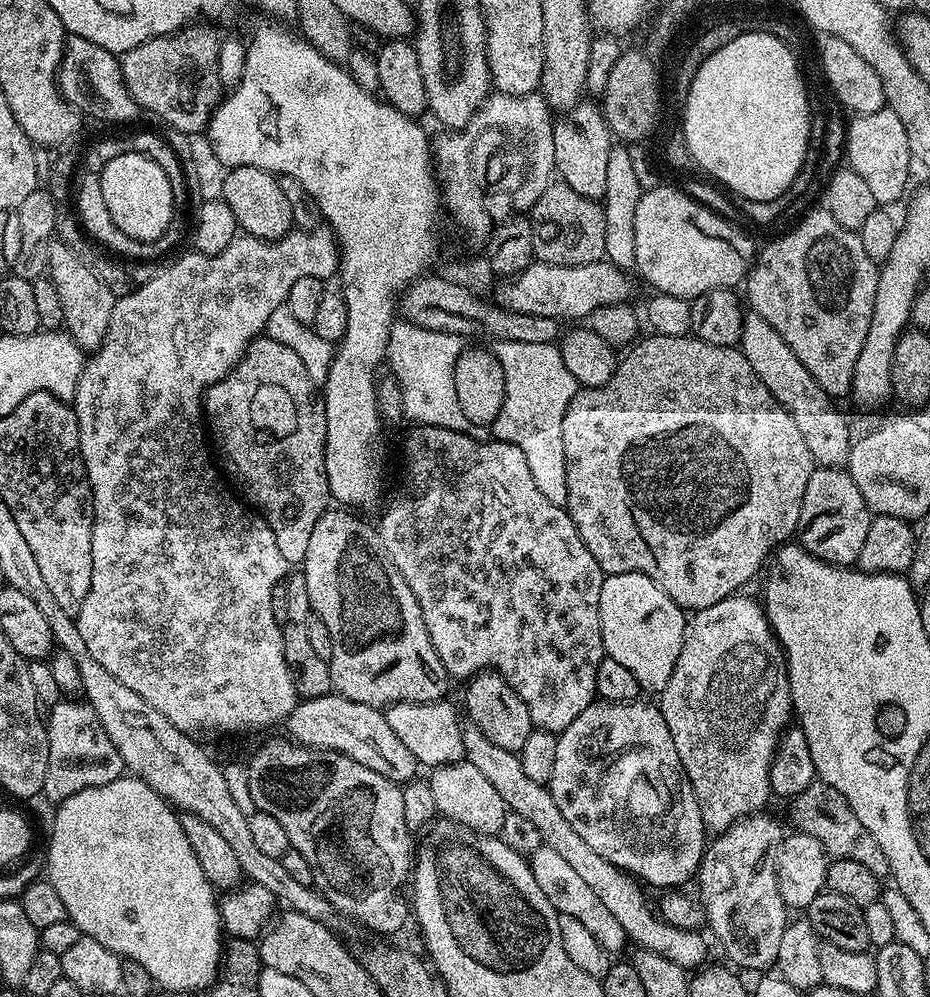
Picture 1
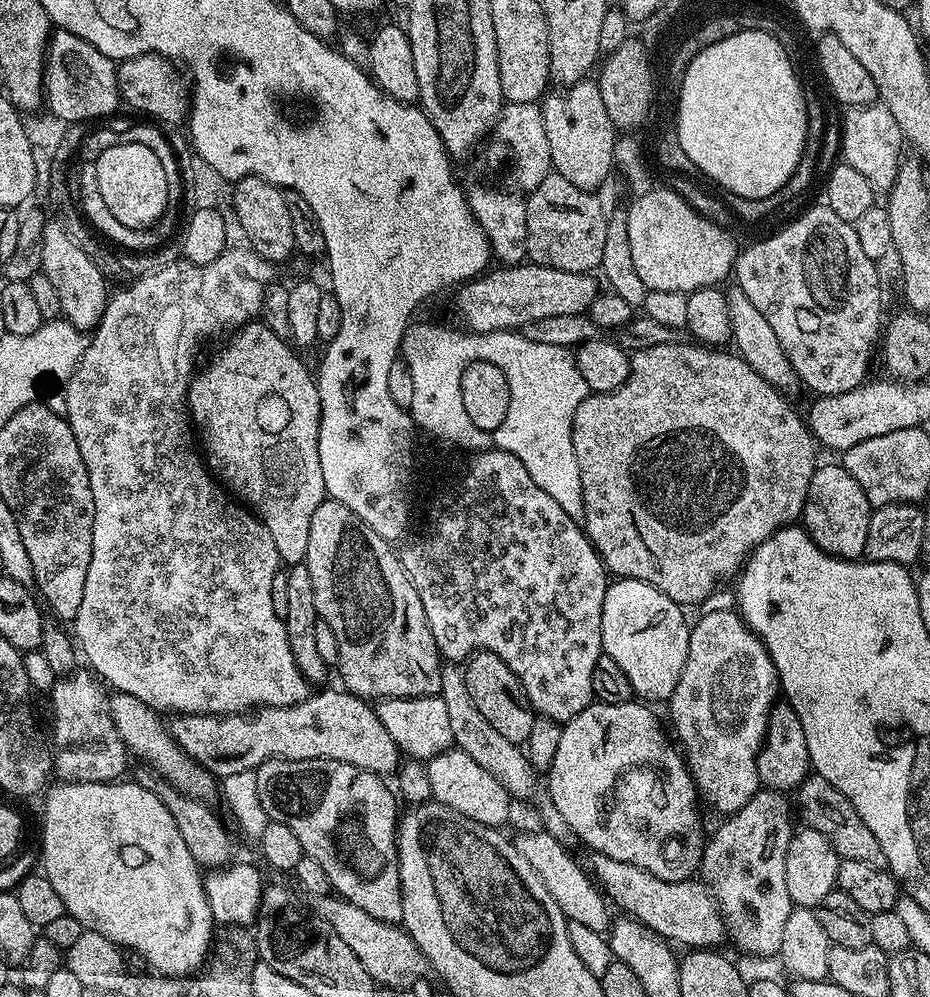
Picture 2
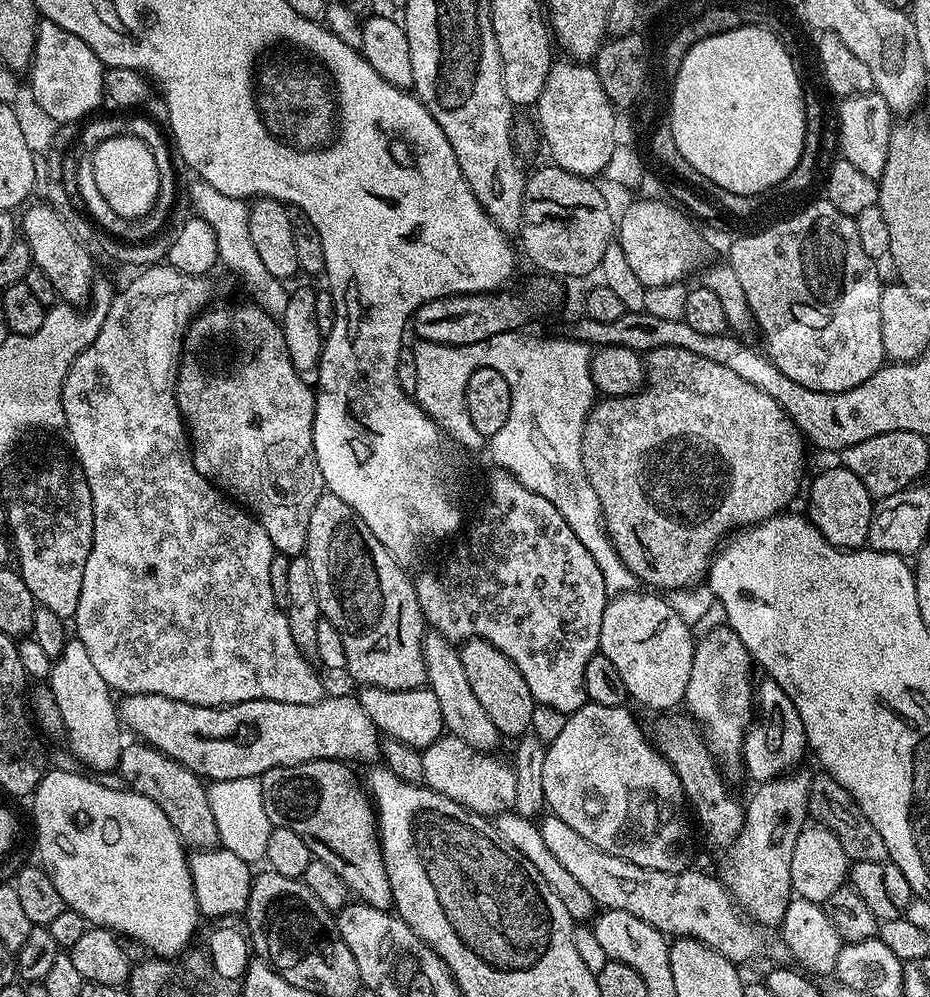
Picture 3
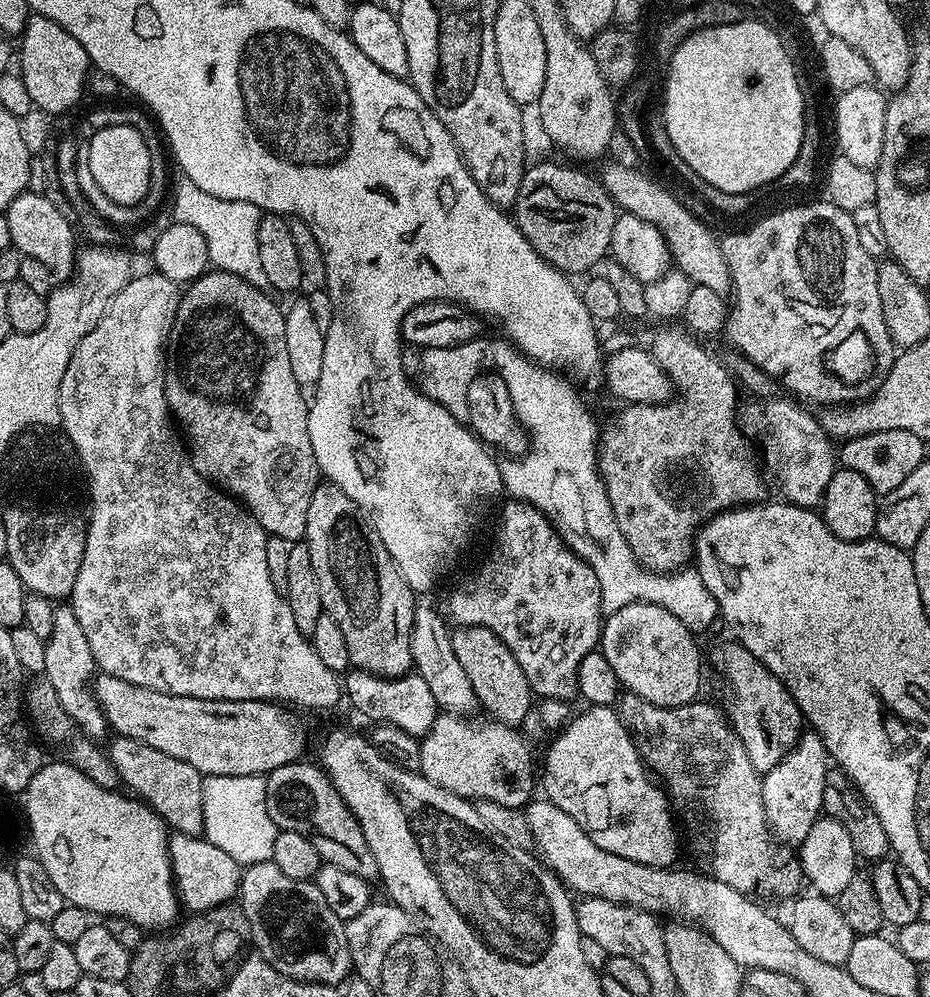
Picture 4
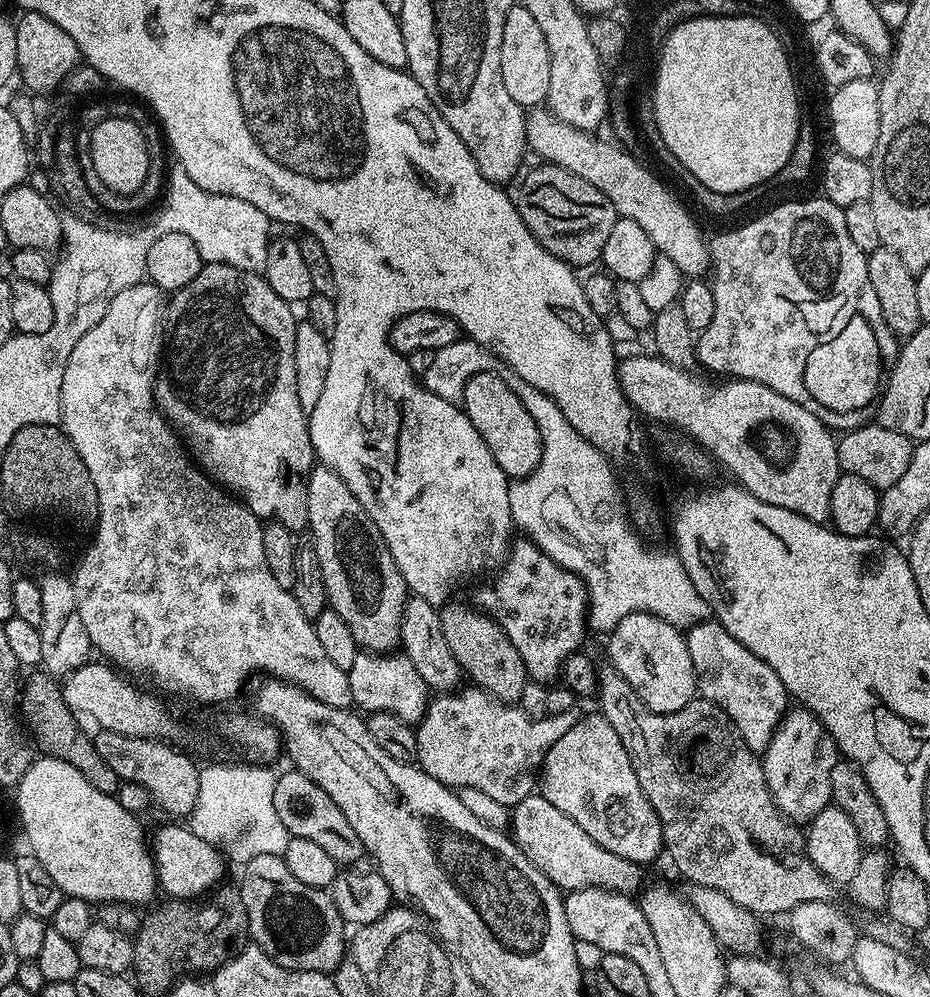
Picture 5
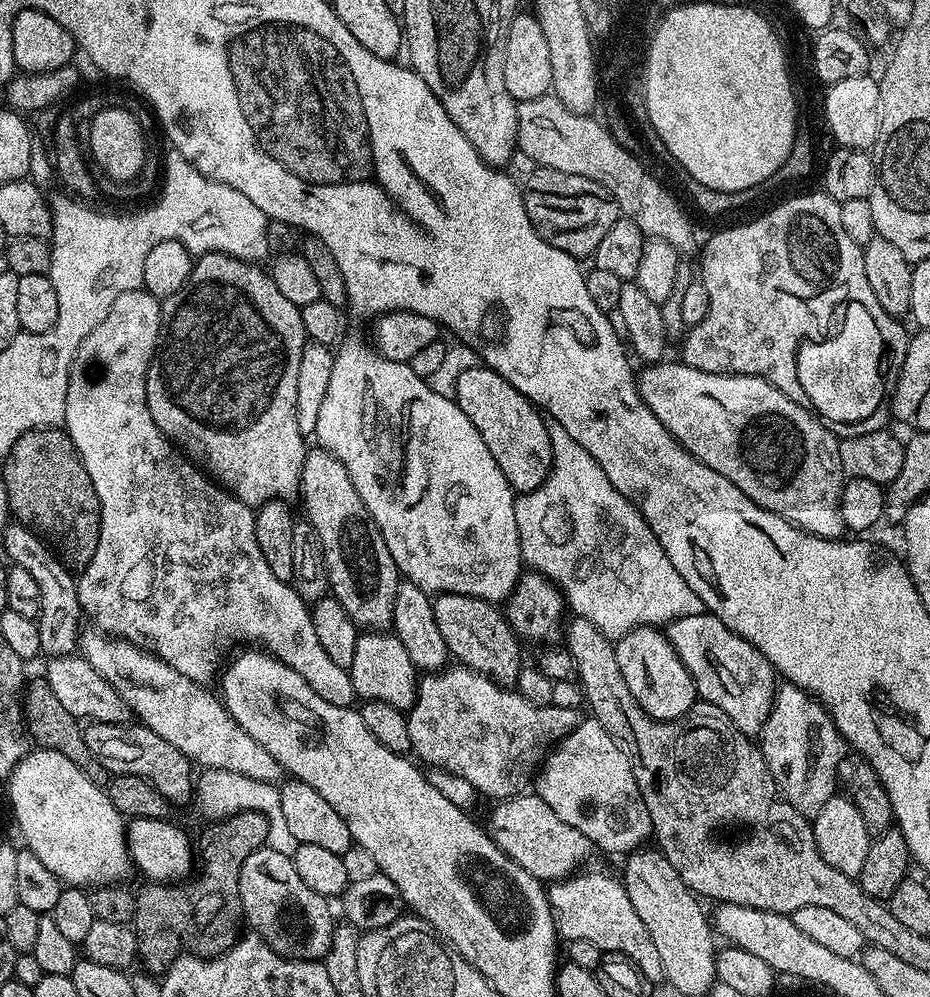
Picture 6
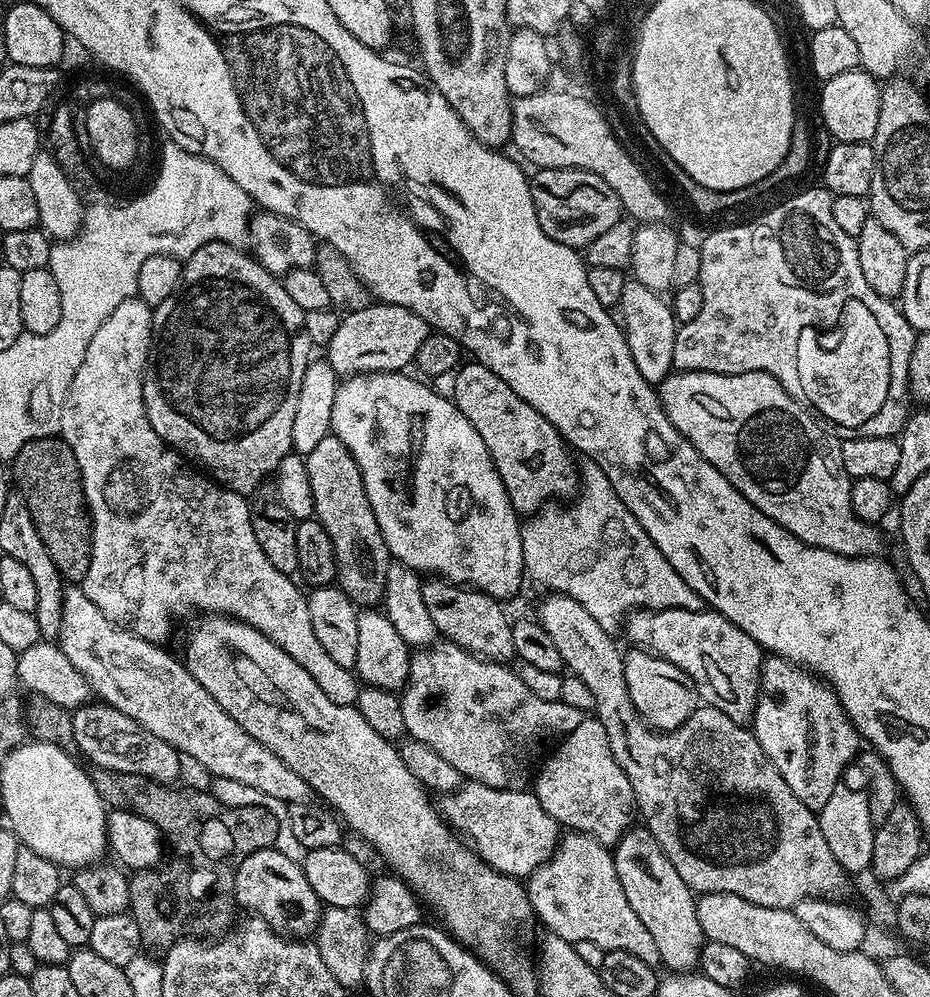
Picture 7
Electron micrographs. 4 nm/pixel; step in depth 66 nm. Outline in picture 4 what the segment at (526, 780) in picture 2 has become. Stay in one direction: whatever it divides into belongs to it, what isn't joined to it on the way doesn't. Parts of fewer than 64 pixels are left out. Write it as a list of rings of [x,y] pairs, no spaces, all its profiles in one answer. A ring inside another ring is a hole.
[[[424,602],[417,603],[414,626],[410,634],[412,667],[415,675],[422,677],[426,686],[430,686],[434,693],[434,702],[441,713],[471,717],[472,711],[477,711],[478,708],[474,686],[470,686],[470,677],[466,675],[466,670],[454,654],[449,621],[437,609],[436,612]]]

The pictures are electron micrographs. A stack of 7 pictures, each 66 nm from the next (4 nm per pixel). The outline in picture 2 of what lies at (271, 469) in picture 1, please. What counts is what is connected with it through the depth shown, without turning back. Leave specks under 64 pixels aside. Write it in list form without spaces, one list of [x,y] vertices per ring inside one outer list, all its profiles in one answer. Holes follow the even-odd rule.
[[[263,322],[242,324],[239,328],[235,329],[231,335],[232,337],[229,338],[228,345],[226,345],[205,368],[203,365],[203,367],[193,375],[191,382],[188,383],[188,414],[194,425],[195,431],[198,433],[199,443],[200,440],[204,443],[202,452],[203,455],[207,457],[206,463],[209,469],[218,477],[219,483],[223,485],[237,501],[247,505],[258,519],[263,522],[266,526],[266,530],[270,530],[270,538],[274,538],[274,546],[278,550],[280,559],[285,565],[302,564],[308,559],[306,546],[310,546],[310,522],[314,518],[314,510],[318,510],[318,506],[326,498],[324,479],[322,478],[322,462],[318,458],[320,385],[314,379],[313,373],[311,376],[311,374],[308,373],[307,366],[296,357],[295,350],[297,351],[297,349],[293,347],[285,337],[280,336],[274,330],[270,330],[268,324]]]

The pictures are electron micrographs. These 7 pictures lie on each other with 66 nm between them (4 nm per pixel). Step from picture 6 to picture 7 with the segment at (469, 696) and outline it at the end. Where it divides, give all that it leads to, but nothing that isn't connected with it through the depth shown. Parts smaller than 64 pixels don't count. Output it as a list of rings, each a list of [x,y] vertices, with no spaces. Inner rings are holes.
[[[441,639],[412,652],[410,674],[402,689],[400,705],[402,718],[406,718],[405,733],[413,740],[426,742],[434,754],[462,773],[465,781],[498,790],[524,790],[529,787],[545,753],[561,738],[569,736],[586,719],[586,714],[561,700],[545,702],[537,698],[526,682],[522,682],[519,671],[512,669],[511,672],[508,667],[507,663],[484,660],[462,646]]]

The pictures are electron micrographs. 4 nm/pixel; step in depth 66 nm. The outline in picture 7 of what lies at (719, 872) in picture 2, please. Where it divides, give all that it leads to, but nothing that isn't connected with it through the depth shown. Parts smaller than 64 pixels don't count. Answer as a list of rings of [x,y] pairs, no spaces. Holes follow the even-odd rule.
[[[769,655],[760,668],[760,697],[756,712],[752,715],[750,731],[758,746],[762,746],[766,758],[774,762],[778,774],[786,778],[786,786],[794,790],[798,802],[813,810],[826,806],[830,794],[834,794],[836,787],[845,779],[848,765],[856,759],[862,748],[862,737],[850,722],[846,710],[836,697],[836,691],[819,676],[813,676],[807,668],[800,668],[781,656]]]

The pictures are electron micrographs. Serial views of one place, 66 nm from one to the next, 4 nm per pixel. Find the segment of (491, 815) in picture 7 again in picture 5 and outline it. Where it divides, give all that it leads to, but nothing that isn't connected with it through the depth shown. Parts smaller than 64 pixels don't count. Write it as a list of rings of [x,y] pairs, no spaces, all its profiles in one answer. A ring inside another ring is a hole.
[[[533,794],[522,798],[511,813],[512,841],[519,846],[522,854],[526,854],[526,858],[530,858],[530,862],[534,862],[534,866],[538,866],[538,870],[542,870],[542,874],[546,874],[546,878],[550,878],[552,884],[565,893],[583,888],[605,888],[623,896],[632,896],[641,891],[645,883],[645,869],[641,865],[618,858],[618,854],[610,854],[610,850],[598,846],[598,842],[594,842],[594,838],[590,838],[590,834],[586,834],[574,818],[566,818],[558,806],[546,802],[544,795]]]

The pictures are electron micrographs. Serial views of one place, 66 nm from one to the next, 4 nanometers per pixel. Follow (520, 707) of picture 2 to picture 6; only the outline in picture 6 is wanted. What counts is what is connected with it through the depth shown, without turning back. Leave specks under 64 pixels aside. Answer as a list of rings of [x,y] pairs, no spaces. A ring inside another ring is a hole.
[[[441,592],[433,599],[432,609],[438,621],[438,631],[442,633],[448,655],[453,661],[459,662],[471,672],[490,678],[496,684],[515,685],[522,667],[522,641],[508,625],[507,615],[497,605],[480,596]]]

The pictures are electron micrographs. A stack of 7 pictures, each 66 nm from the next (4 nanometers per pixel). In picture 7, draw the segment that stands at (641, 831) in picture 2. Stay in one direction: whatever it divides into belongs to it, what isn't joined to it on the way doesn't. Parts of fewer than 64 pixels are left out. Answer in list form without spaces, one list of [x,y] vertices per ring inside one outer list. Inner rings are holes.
[[[595,718],[584,719],[569,736],[563,737],[555,745],[554,751],[539,765],[535,773],[534,791],[538,802],[542,802],[542,810],[546,810],[550,818],[554,818],[565,829],[593,836],[598,843],[605,846],[616,845],[628,829],[633,827],[638,816],[630,778],[626,778],[622,766],[618,766],[610,750],[610,738],[606,738],[606,726],[602,726],[602,722]]]

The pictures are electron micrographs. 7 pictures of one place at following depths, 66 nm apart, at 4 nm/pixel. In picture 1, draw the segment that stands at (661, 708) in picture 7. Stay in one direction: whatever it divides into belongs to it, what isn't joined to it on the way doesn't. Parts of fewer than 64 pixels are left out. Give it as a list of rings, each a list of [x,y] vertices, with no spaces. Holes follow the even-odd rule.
[[[646,574],[605,575],[600,595],[600,629],[604,655],[614,658],[638,678],[645,693],[659,694],[674,674],[674,662],[682,654],[686,612],[675,604]]]

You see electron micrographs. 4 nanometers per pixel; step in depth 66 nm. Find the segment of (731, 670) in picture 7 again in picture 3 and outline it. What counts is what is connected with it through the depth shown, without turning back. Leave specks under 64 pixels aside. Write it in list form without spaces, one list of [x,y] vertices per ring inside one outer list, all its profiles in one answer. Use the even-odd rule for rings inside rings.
[[[764,678],[761,684],[754,688],[754,708],[758,715],[748,726],[744,735],[744,754],[742,757],[743,771],[748,771],[748,776],[756,780],[757,785],[762,785],[767,780],[776,780],[786,776],[789,772],[799,769],[804,760],[804,755],[809,755],[806,730],[802,726],[802,718],[798,718],[798,710],[794,702],[778,686],[778,682]]]

